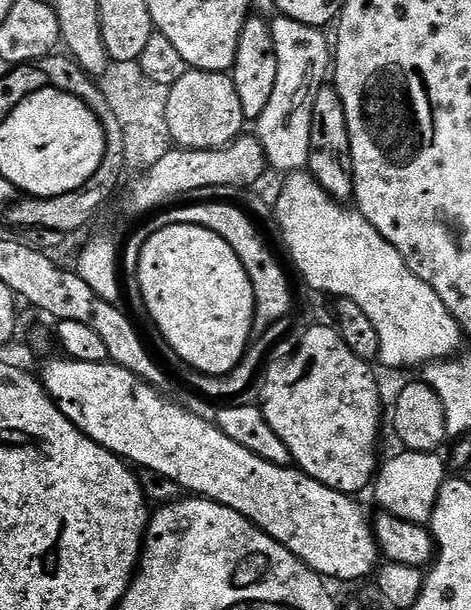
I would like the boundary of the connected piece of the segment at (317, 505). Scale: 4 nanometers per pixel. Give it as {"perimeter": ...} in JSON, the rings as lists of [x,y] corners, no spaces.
{"perimeter":[[[60,359],[47,361],[45,369],[40,369],[39,379],[57,409],[96,444],[114,452],[138,469],[146,468],[147,471],[186,488],[189,491],[186,493],[194,497],[213,500],[235,510],[262,532],[266,532],[272,540],[279,542],[288,552],[295,554],[295,558],[299,558],[322,578],[330,581],[361,580],[364,576],[372,577],[376,573],[379,567],[379,549],[377,539],[373,536],[373,525],[370,517],[365,517],[364,510],[353,501],[356,499],[352,495],[323,486],[296,466],[284,468],[263,462],[263,458],[251,454],[251,450],[243,450],[239,442],[231,442],[231,438],[227,438],[227,434],[223,434],[223,430],[219,430],[212,419],[204,420],[203,417],[172,404],[157,389],[144,384],[138,376],[131,374],[126,368],[120,368],[118,364]]]}

